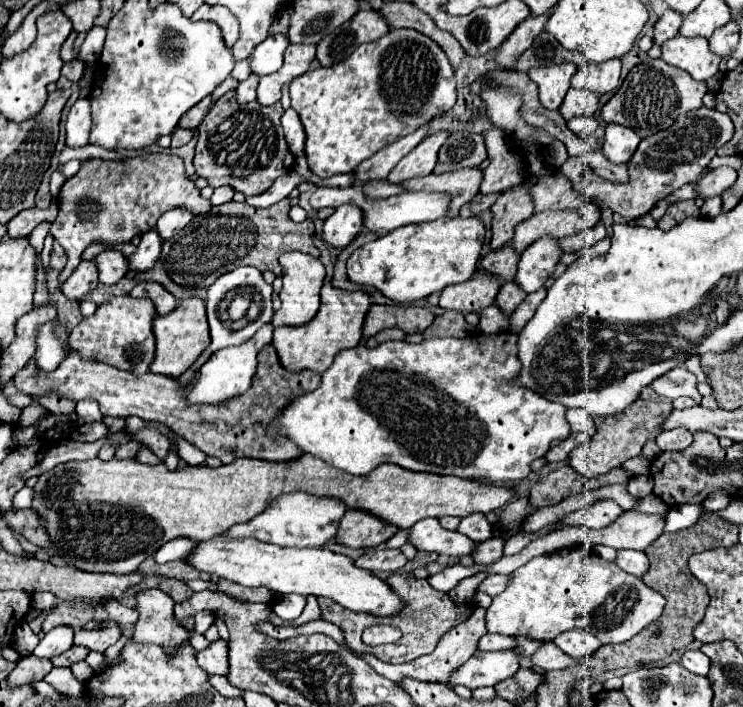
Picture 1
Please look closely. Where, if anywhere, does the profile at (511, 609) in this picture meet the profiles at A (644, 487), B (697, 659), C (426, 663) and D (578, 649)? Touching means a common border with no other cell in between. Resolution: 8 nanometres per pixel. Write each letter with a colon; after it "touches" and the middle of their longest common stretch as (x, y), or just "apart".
A: apart
B: apart
C: touches (485, 621)
D: touches (581, 628)

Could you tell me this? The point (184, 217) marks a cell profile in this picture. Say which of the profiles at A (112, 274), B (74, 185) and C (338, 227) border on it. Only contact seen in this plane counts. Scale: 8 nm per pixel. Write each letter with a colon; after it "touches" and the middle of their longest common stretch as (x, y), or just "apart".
A: apart
B: touches (171, 209)
C: apart

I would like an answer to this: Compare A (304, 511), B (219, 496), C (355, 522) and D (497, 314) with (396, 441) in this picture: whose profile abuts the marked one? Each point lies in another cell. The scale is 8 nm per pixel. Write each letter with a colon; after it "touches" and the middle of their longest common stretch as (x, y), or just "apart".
A: apart
B: touches (387, 462)
C: apart
D: touches (492, 333)

